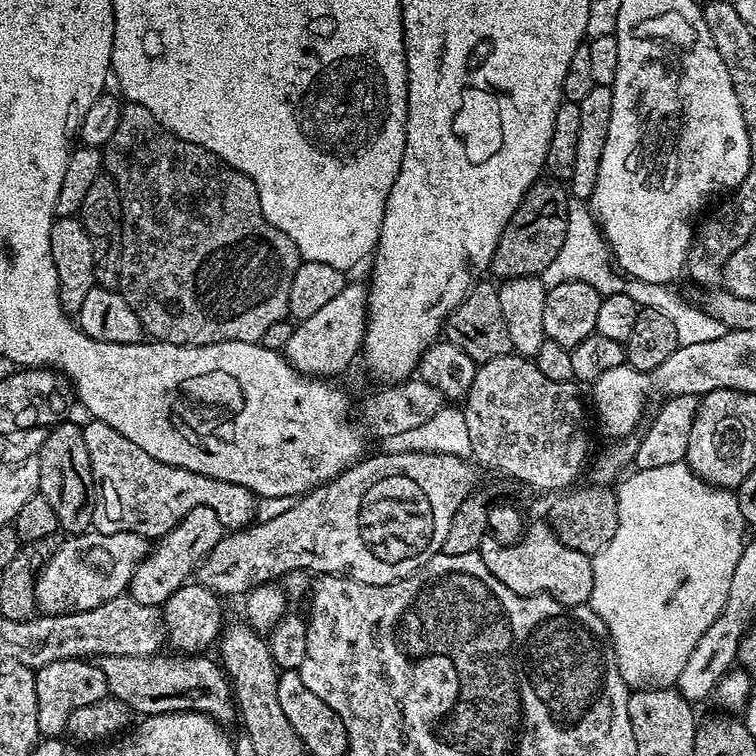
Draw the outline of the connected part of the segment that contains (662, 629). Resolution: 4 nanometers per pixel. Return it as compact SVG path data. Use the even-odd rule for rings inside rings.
M687 463L657 466L654 469L636 470L633 473L633 476L626 477L625 475L619 481L620 488L615 489L618 502L618 530L614 530L614 538L610 538L608 545L592 557L594 586L590 607L596 611L598 618L602 618L610 634L618 670L629 689L639 690L645 686L667 688L675 685L678 674L682 674L682 666L686 666L686 660L690 658L690 652L694 650L694 646L698 646L698 640L702 638L702 634L706 634L714 618L722 614L722 606L726 606L726 598L730 594L730 578L734 578L734 566L738 566L738 558L746 543L746 535L744 536L746 525L742 518L742 510L738 510L738 498L735 491L716 488L713 484L706 483L692 473Z

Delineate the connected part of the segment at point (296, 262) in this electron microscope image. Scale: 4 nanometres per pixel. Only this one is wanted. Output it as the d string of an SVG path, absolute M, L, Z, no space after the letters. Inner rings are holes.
M125 103L120 109L118 130L110 138L110 142L102 149L104 158L103 171L112 179L114 186L118 186L120 205L123 216L127 216L127 231L124 235L124 291L120 294L126 298L130 310L138 314L138 322L145 333L148 332L153 341L161 344L187 344L188 347L206 346L218 342L246 342L259 344L262 334L274 322L288 316L288 303L290 302L290 282L294 282L294 274L302 262L299 250L294 246L292 239L278 226L274 226L262 214L262 202L258 198L256 184L246 174L234 170L224 161L219 160L212 152L206 151L202 146L179 140L172 132L167 132L146 110L146 106Z

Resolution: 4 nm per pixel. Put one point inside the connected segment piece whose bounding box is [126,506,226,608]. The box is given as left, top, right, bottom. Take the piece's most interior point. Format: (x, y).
(172, 561)

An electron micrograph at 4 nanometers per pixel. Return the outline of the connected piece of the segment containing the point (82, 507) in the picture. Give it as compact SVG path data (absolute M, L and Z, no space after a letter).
M61 422L51 429L42 442L40 457L40 491L39 495L50 502L54 514L58 514L60 532L79 534L93 527L92 509L94 507L94 485L90 470L90 454L86 454L84 429L78 423Z

